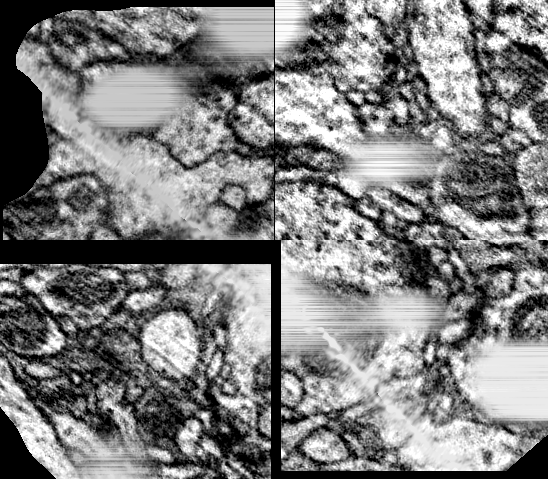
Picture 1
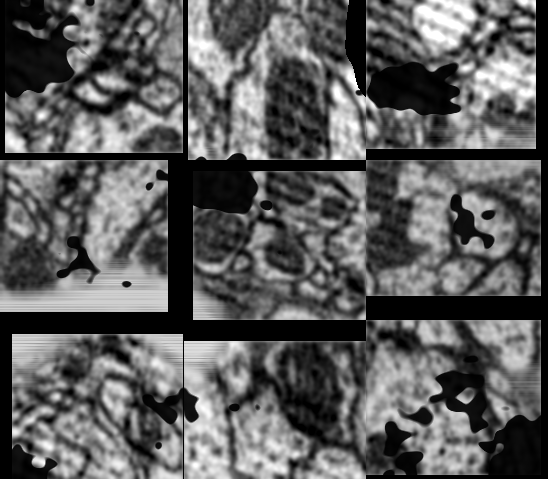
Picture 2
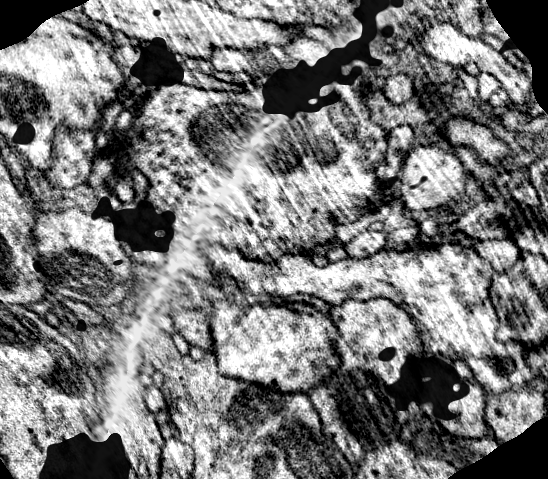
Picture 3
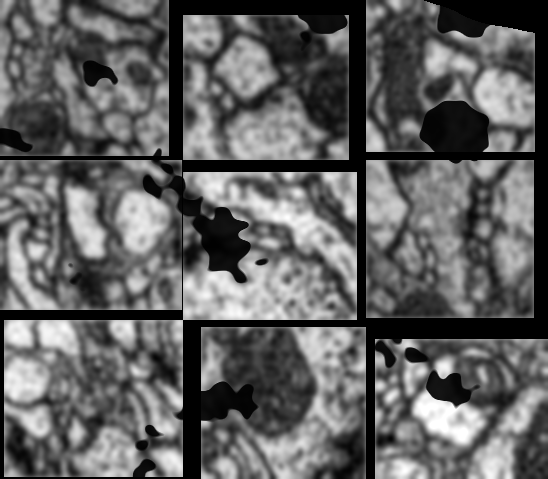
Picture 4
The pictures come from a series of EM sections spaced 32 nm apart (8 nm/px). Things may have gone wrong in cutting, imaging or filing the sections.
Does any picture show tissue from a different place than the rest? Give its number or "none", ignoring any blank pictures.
none

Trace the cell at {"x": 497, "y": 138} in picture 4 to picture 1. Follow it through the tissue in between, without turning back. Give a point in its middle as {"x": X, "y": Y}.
{"x": 388, "y": 1}

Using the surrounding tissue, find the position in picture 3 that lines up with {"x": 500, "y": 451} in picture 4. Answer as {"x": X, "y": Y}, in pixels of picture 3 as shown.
{"x": 16, "y": 232}

